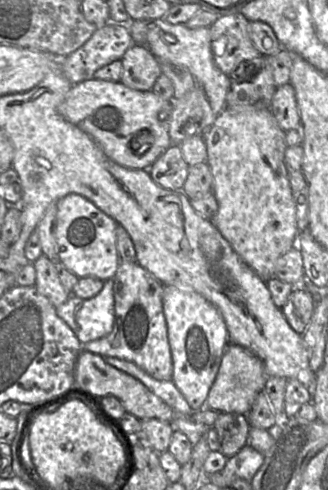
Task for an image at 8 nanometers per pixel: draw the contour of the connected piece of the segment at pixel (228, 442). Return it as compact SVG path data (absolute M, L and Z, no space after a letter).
M220 413L213 426L221 445L220 453L230 458L248 442L249 423L245 415Z

